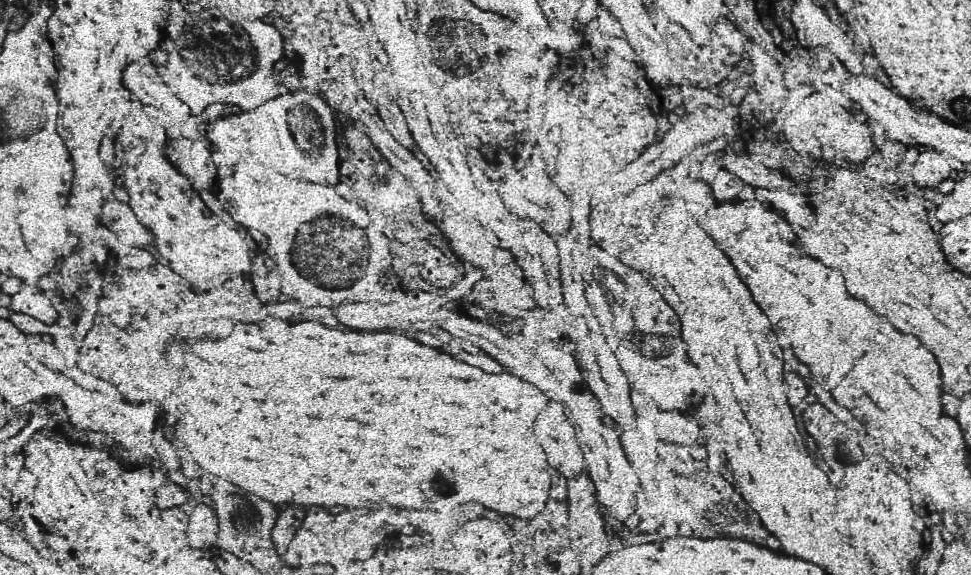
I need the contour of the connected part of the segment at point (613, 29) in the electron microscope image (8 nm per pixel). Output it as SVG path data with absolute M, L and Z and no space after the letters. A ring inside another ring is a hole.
M605 10L599 12L599 26L601 26L601 30L603 30L605 34L615 36L615 38L623 38L623 28L621 28L619 22L617 22L609 12L605 12Z

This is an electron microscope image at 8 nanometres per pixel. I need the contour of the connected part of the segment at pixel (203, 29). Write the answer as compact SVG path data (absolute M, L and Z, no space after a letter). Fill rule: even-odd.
M201 8L195 14L185 14L179 38L169 50L167 84L195 116L215 102L255 110L255 106L277 96L271 72L281 54L283 36L269 22L235 16L219 8Z

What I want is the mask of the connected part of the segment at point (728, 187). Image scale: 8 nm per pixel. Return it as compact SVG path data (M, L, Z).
M723 168L717 174L717 178L711 182L711 188L713 188L713 194L717 200L727 202L727 200L737 200L739 192L743 190L743 184Z

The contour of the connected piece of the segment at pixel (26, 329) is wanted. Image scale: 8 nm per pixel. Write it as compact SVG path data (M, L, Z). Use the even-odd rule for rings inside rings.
M11 314L9 316L9 320L17 326L17 330L21 332L21 334L37 334L37 332L41 332L41 324L33 324L31 322L31 318L29 316L25 316L25 314Z

